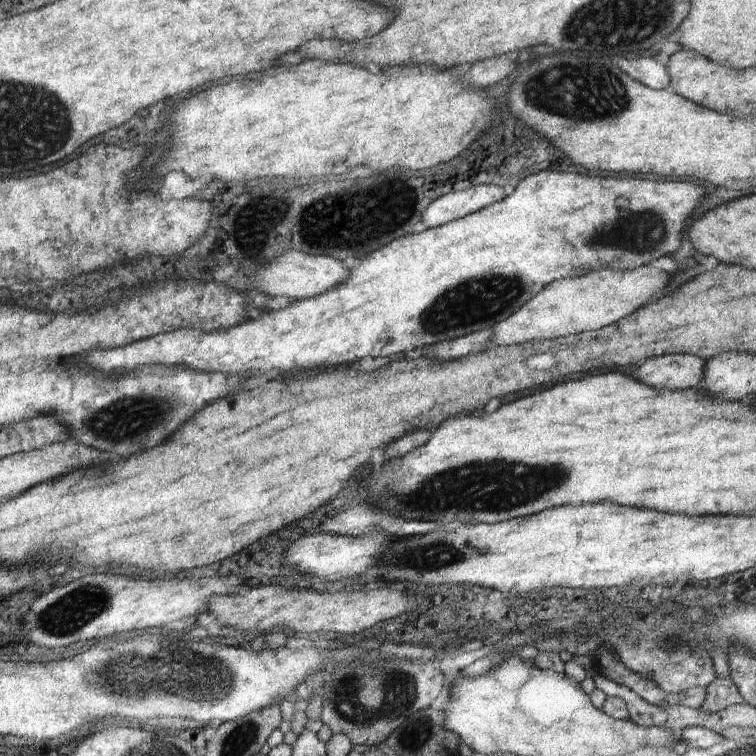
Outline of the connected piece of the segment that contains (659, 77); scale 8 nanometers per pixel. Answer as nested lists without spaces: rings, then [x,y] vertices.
[[[614,56],[614,64],[640,84],[651,89],[670,89],[670,76],[666,67],[659,63],[654,57],[642,56],[642,58],[622,58]]]

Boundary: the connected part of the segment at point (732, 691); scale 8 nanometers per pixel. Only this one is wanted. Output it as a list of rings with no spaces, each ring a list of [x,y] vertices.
[[[721,676],[706,686],[706,694],[699,708],[702,712],[710,714],[720,712],[728,706],[744,703],[745,700],[736,688],[736,683]]]

